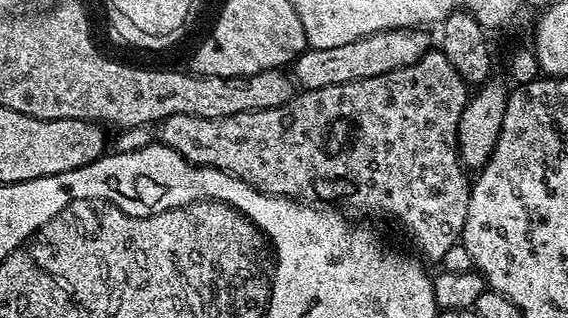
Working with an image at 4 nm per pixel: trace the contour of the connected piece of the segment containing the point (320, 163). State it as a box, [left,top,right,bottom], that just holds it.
[156,48,472,264]

